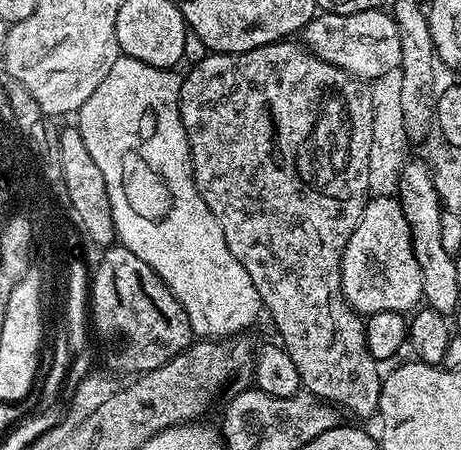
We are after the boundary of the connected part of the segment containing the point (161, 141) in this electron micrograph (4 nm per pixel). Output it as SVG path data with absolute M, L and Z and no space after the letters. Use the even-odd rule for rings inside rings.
M119 57L115 60L115 65L111 67L111 72L103 76L103 84L87 96L87 104L83 104L75 115L75 127L83 136L83 142L87 144L87 149L91 152L91 157L95 160L96 167L103 172L104 181L109 196L109 203L112 206L113 227L117 232L116 241L120 245L126 246L143 264L147 264L153 271L161 277L163 284L167 284L169 291L179 300L183 312L187 312L187 320L191 324L194 335L201 340L220 340L223 338L232 338L240 335L260 314L263 314L261 297L259 292L255 292L255 284L251 284L251 276L247 276L247 268L231 256L231 248L227 248L227 240L223 236L223 228L219 228L219 220L207 208L207 204L201 198L199 188L193 179L193 161L189 155L189 137L183 128L183 120L179 112L179 96L181 95L182 75L176 69L155 68L151 64L143 64L143 60L134 58Z

